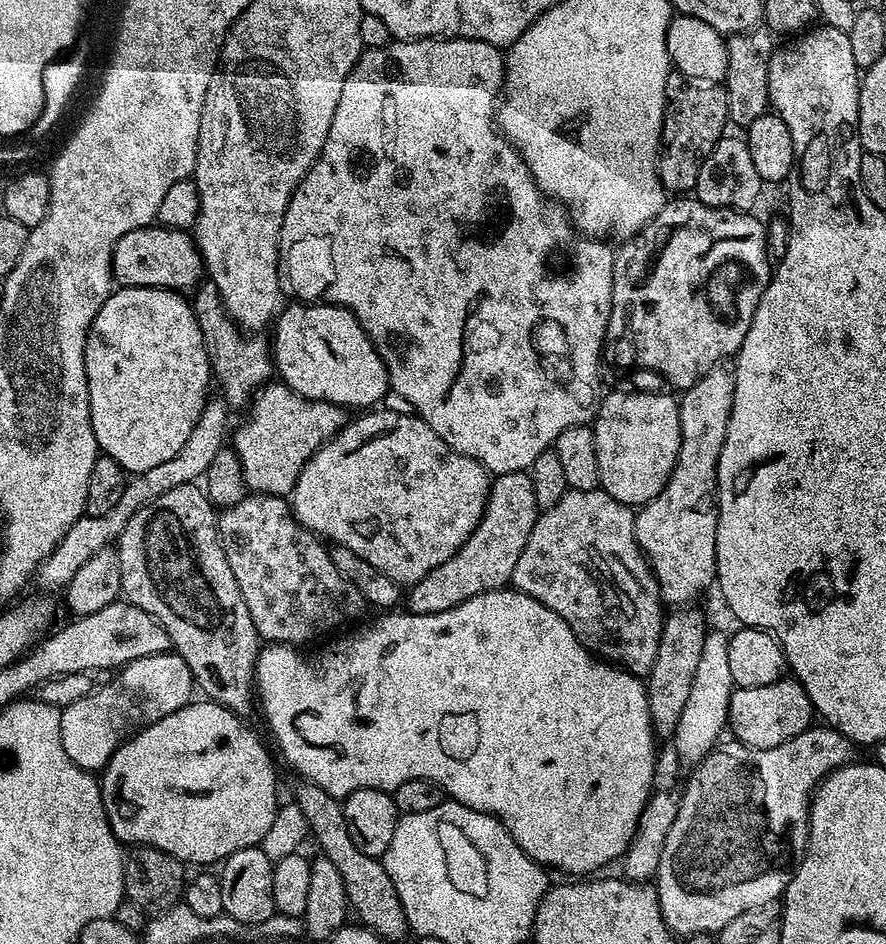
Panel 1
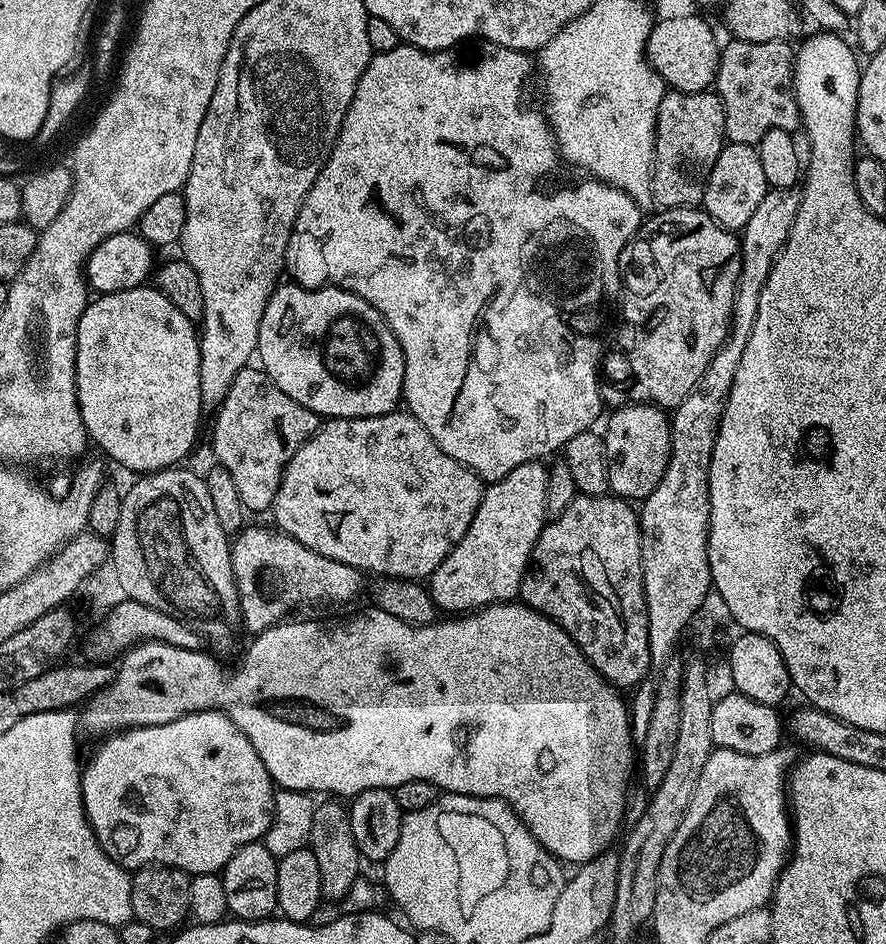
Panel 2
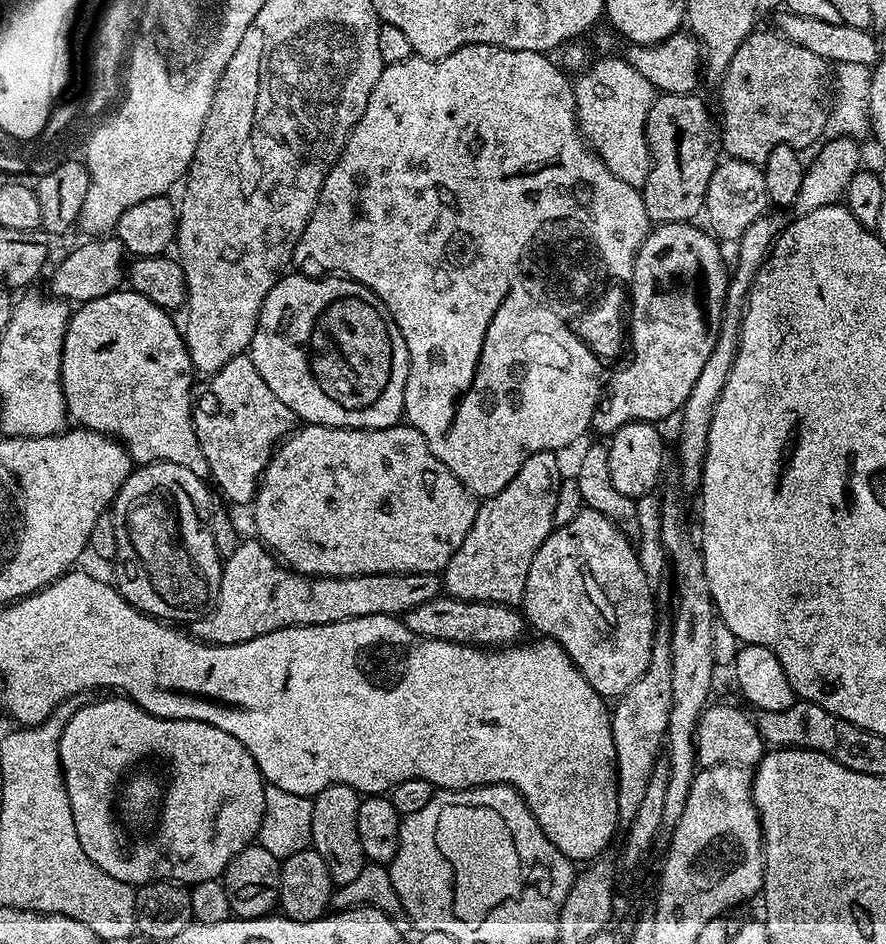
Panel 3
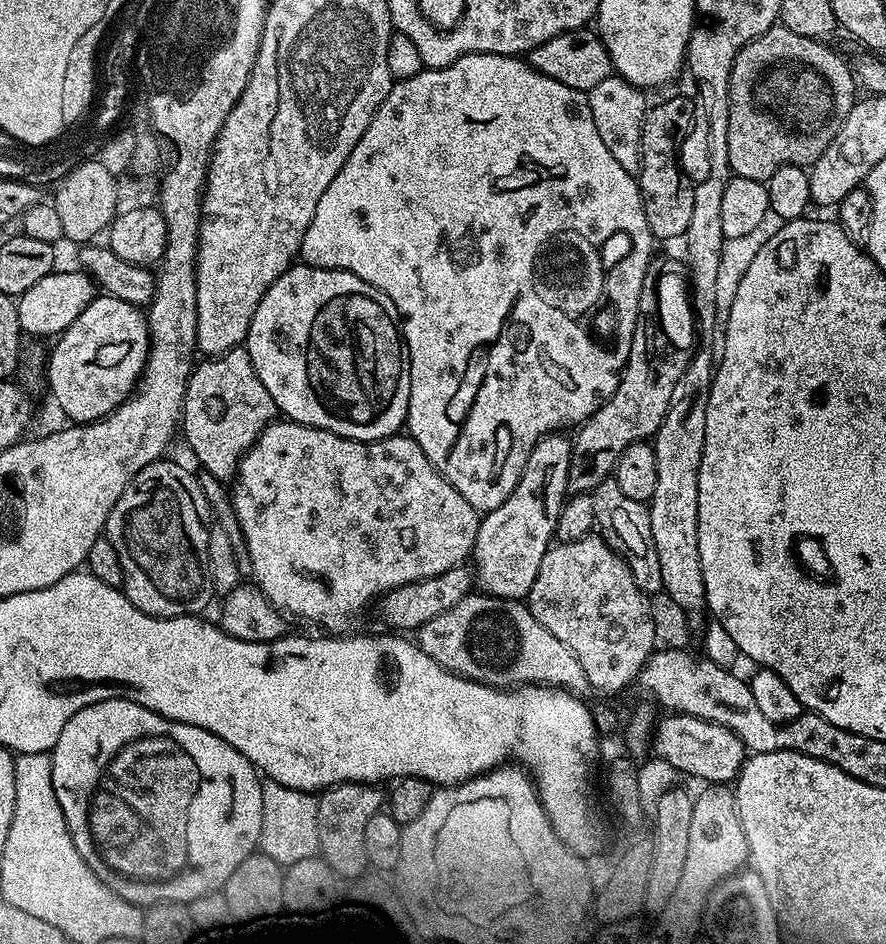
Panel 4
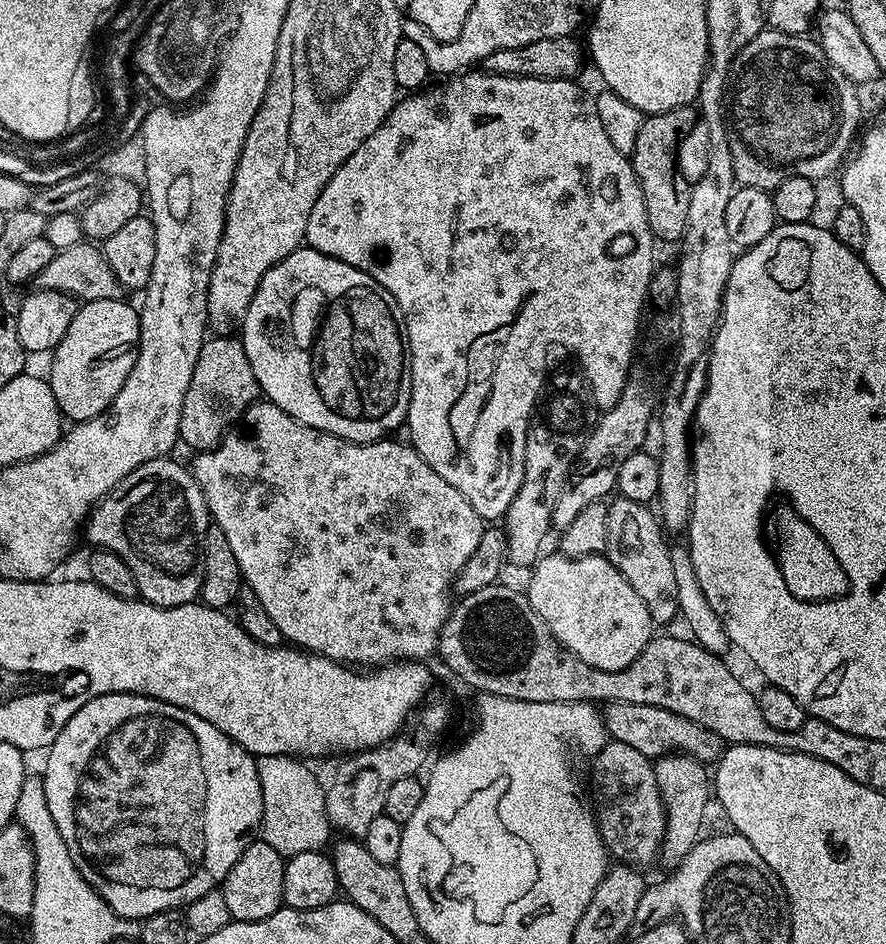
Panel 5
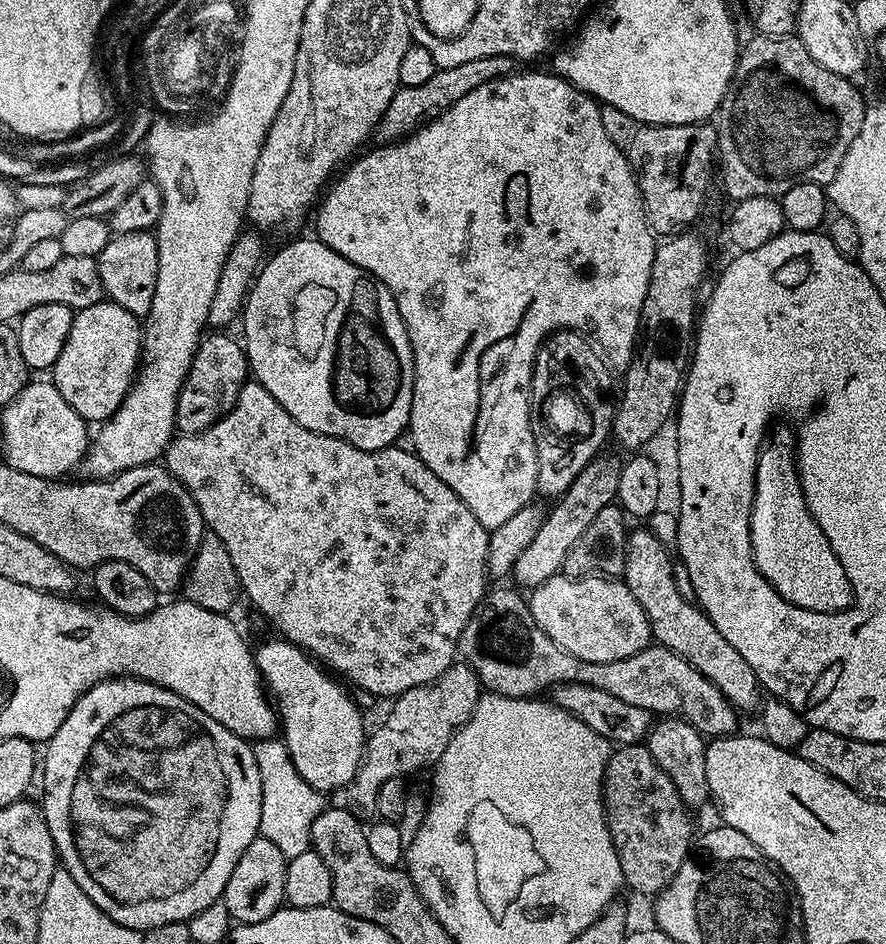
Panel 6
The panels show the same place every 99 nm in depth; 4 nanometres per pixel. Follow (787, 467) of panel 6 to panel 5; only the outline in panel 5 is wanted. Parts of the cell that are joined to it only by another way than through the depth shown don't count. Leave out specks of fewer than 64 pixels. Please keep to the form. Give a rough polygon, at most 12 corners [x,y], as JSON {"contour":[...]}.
{"contour":[[791,506],[770,512],[770,544],[799,600],[836,600],[846,570]]}

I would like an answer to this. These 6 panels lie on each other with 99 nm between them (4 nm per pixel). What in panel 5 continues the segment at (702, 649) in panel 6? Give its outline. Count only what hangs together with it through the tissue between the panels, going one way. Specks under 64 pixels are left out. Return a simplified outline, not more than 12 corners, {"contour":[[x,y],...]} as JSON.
{"contour":[[617,495],[608,561],[646,602],[653,625],[676,620],[672,548],[659,515]]}

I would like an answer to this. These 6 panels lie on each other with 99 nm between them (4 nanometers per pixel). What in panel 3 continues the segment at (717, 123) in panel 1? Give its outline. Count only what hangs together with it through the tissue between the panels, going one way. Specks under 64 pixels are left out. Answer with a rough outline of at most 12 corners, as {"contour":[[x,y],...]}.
{"contour":[[699,94],[657,95],[642,195],[653,225],[704,212],[718,124]]}

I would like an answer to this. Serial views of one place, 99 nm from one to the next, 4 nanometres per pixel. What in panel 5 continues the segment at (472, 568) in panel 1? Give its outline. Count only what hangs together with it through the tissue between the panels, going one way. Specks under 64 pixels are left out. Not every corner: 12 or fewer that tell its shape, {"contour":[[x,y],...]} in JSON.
{"contour":[[526,442],[502,517],[507,559],[535,565],[572,463]]}

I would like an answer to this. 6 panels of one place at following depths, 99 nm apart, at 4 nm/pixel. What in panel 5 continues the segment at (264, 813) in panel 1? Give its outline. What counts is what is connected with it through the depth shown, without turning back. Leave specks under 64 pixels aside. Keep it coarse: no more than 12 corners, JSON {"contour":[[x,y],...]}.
{"contour":[[102,694],[47,749],[74,866],[127,920],[220,888],[257,757]]}

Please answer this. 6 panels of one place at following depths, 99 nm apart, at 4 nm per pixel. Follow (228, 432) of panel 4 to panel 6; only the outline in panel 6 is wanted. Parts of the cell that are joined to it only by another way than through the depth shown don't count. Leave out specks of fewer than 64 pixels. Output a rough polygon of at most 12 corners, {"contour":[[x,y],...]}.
{"contour":[[205,335],[176,396],[176,432],[209,428],[249,379],[248,353]]}

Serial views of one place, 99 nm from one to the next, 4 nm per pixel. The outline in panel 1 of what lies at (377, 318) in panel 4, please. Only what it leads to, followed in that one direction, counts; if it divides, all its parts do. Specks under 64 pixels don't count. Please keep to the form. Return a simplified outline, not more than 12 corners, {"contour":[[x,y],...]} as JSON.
{"contour":[[292,302],[274,368],[302,398],[368,410],[388,367],[350,310]]}

